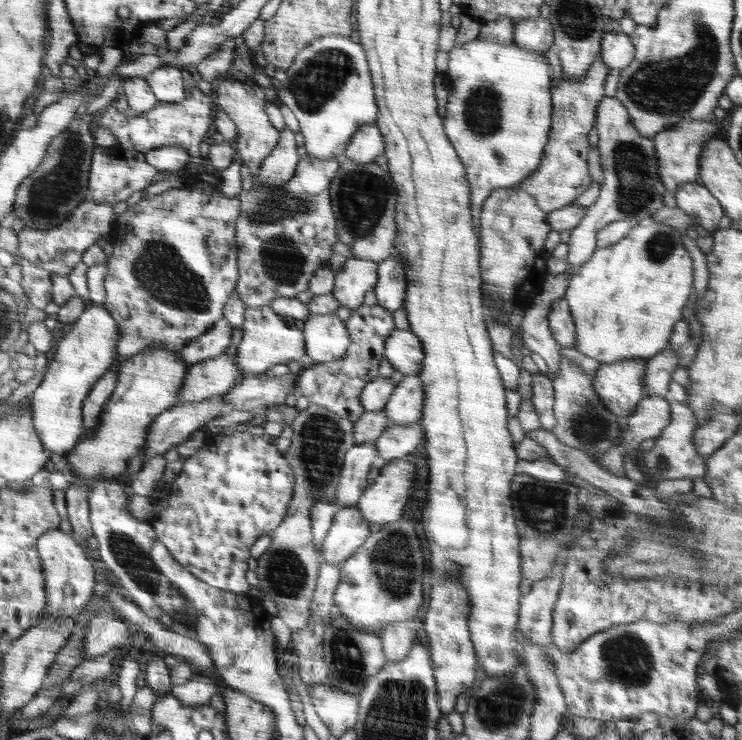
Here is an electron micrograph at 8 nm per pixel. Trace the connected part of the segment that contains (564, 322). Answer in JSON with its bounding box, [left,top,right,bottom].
[548,297,576,348]

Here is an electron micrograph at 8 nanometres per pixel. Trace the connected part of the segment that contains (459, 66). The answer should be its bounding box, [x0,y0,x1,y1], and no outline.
[443,39,552,238]

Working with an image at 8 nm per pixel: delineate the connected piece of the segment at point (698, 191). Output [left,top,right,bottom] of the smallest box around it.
[674,181,724,233]

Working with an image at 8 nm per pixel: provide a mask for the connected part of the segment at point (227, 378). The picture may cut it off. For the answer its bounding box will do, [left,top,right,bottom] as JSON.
[175,353,246,406]

